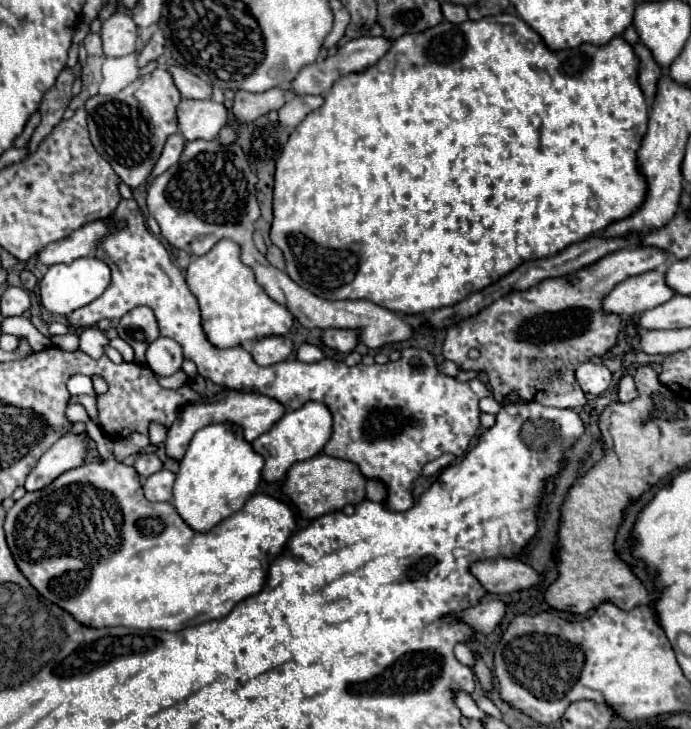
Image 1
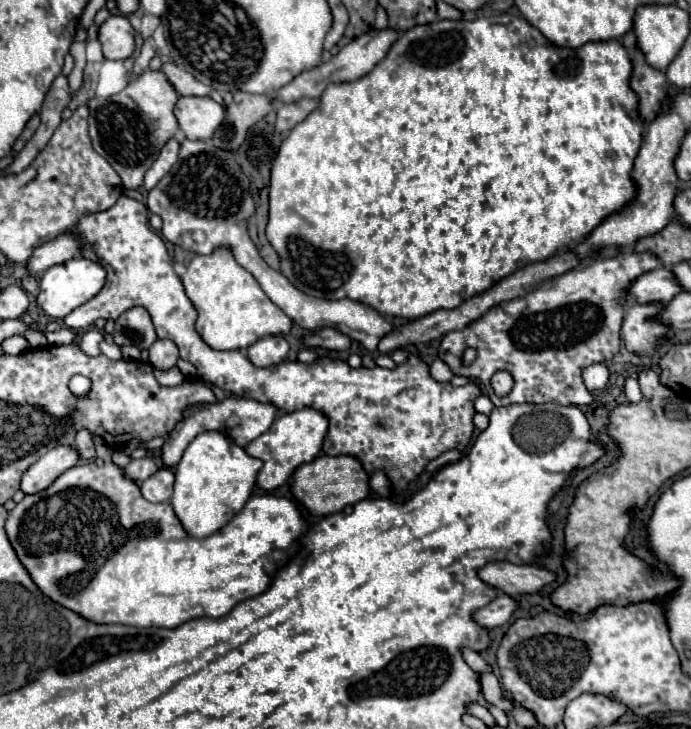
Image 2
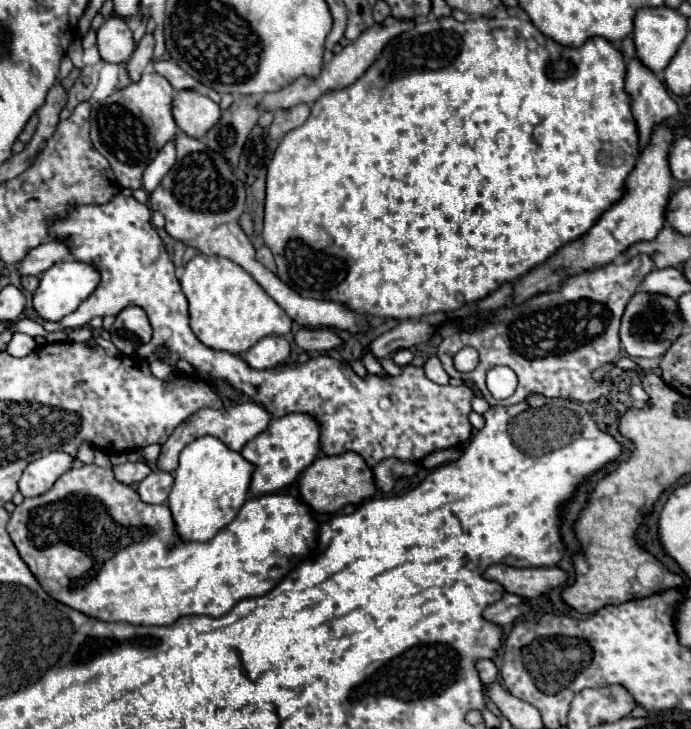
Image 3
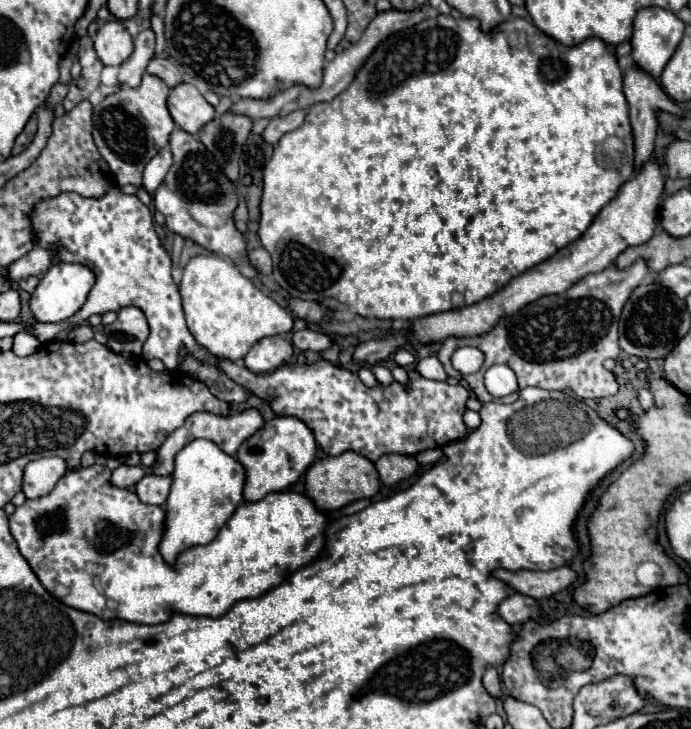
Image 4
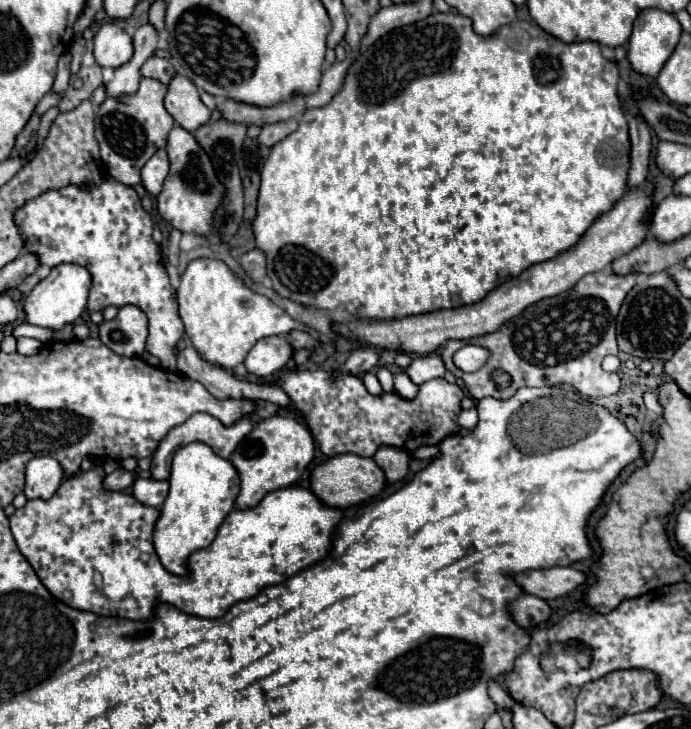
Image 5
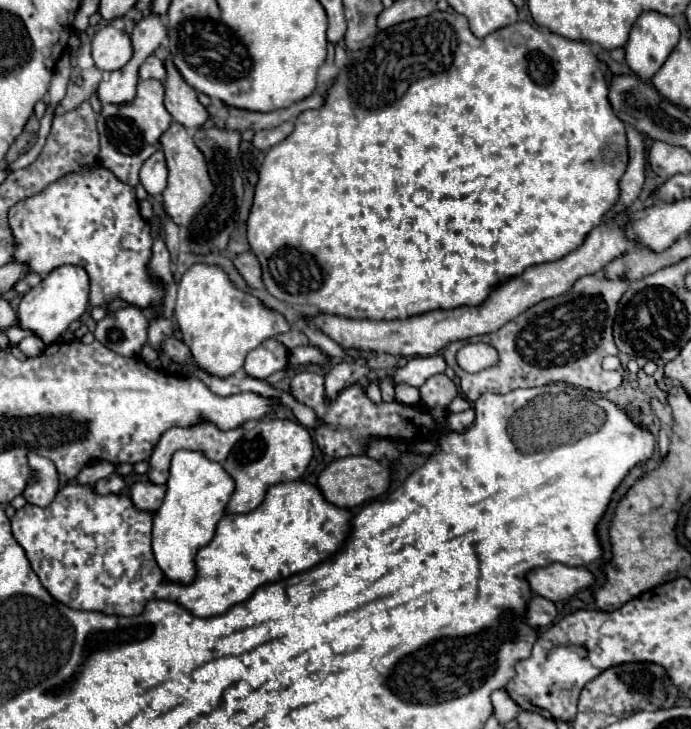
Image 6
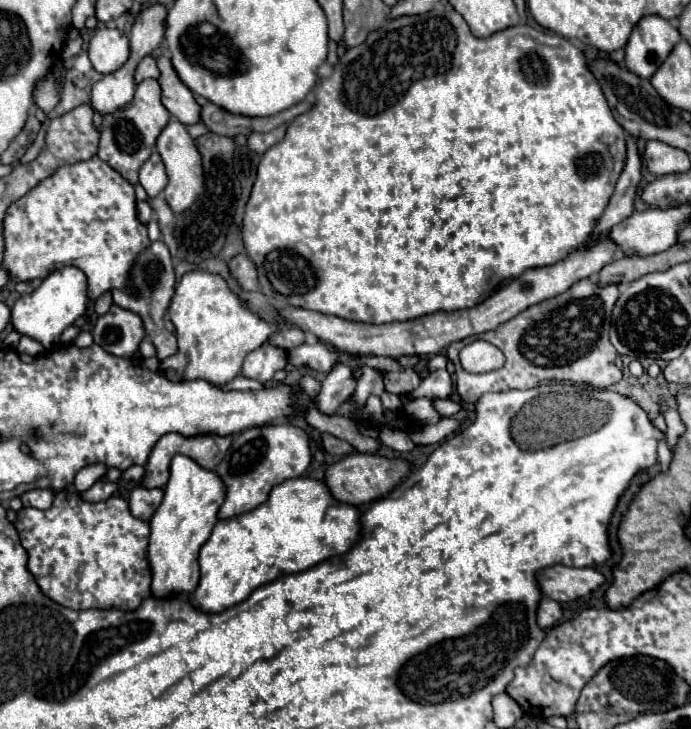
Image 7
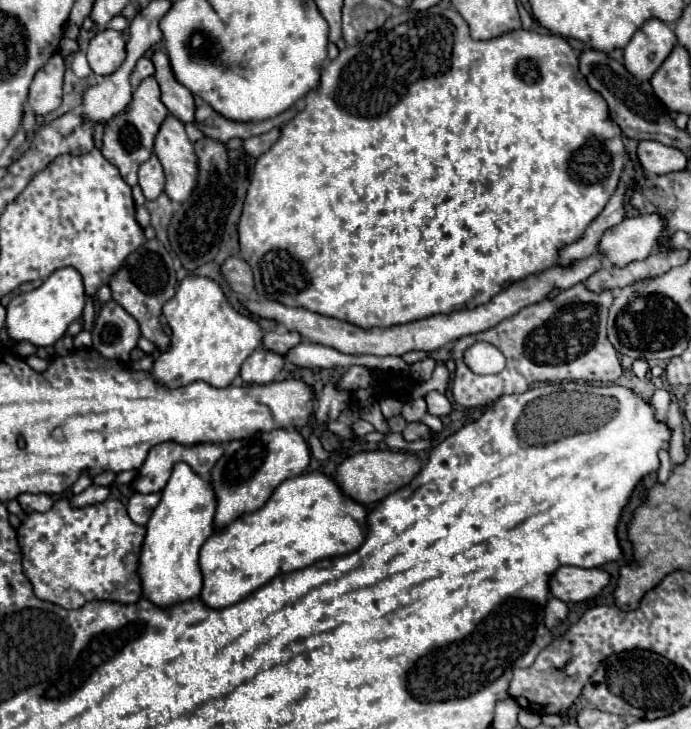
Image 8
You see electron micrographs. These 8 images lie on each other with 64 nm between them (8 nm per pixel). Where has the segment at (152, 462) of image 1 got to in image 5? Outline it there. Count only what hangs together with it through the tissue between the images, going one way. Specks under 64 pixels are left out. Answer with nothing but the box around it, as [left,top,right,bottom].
[104,468,138,490]

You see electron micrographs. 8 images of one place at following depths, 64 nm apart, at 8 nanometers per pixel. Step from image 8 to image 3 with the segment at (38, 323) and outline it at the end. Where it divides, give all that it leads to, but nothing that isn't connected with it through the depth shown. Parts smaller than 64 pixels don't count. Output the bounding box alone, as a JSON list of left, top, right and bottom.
[34,260,100,320]

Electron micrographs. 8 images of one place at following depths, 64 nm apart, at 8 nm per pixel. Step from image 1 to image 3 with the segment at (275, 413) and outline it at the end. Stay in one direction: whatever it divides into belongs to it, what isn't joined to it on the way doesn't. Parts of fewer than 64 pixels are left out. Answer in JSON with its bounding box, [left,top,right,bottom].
[158,402,272,472]

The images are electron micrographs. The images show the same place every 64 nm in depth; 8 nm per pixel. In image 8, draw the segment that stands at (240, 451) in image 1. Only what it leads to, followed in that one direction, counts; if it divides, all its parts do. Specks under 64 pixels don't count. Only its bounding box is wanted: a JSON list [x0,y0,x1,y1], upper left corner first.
[140,462,216,606]

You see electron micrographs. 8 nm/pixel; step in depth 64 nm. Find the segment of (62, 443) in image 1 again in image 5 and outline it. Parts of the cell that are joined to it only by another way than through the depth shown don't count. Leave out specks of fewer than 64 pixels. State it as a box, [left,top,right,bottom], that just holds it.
[24,456,64,500]

